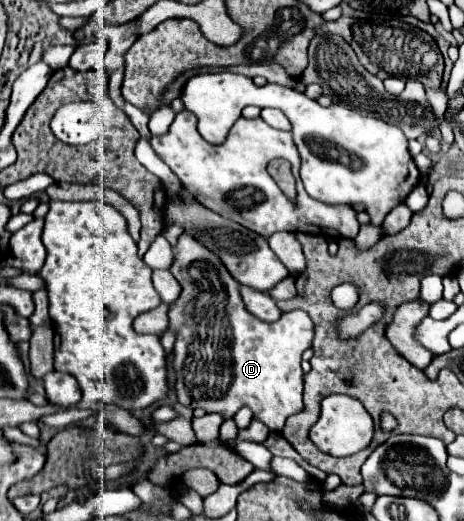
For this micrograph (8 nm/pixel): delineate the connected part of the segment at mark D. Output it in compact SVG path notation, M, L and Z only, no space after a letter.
M181 234L177 244L175 244L175 260L169 268L169 272L177 278L177 282L181 284L181 294L179 298L169 306L169 330L175 332L175 350L173 350L173 370L175 370L175 394L177 394L177 400L179 404L195 410L195 408L203 408L205 412L215 412L215 414L221 414L225 420L233 418L237 410L241 410L243 406L251 408L253 412L253 418L263 422L269 430L273 432L279 432L283 430L285 426L285 420L297 412L303 410L303 370L301 370L301 354L311 346L311 338L313 338L313 324L311 324L311 318L303 312L303 310L291 310L291 312L285 312L277 322L261 322L257 320L255 316L251 316L245 306L243 306L243 300L239 296L239 284L231 278L231 274L227 272L227 268L219 262L219 258L209 252L205 246L201 246L195 238L191 238L189 234Z

